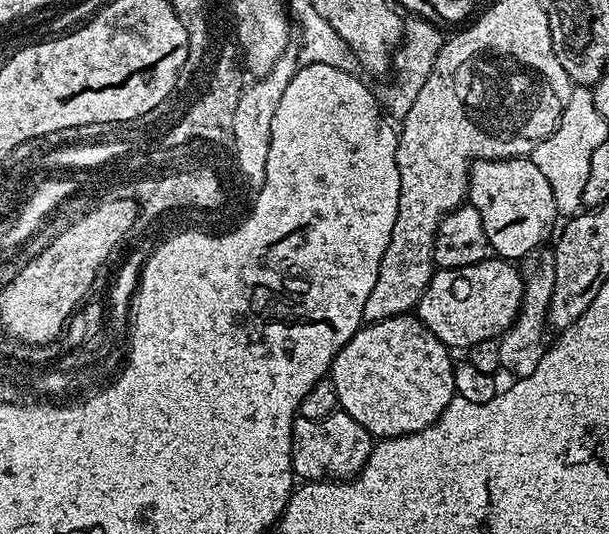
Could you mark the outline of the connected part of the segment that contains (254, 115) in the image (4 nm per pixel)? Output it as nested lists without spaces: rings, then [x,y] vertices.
[[[292,52],[282,54],[267,74],[254,80],[250,87],[247,85],[239,96],[239,103],[233,117],[232,151],[234,150],[234,162],[238,165],[243,180],[251,188],[262,186],[266,179],[272,116],[276,116],[276,104],[280,104],[280,96],[284,96],[284,88],[288,88],[292,76],[298,71],[300,65],[300,60],[292,54]]]

